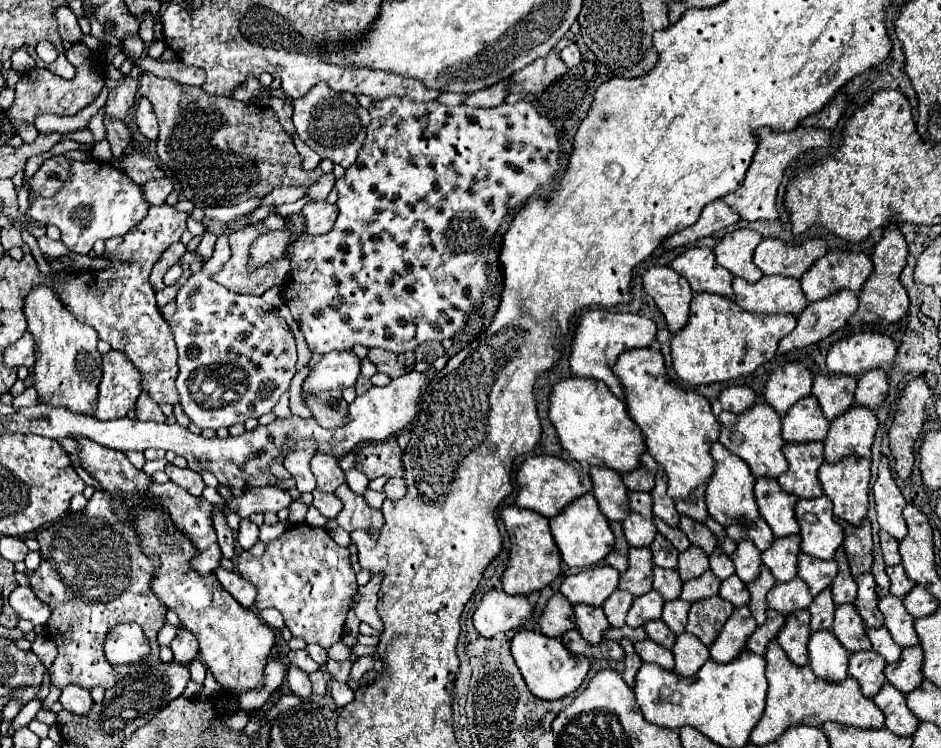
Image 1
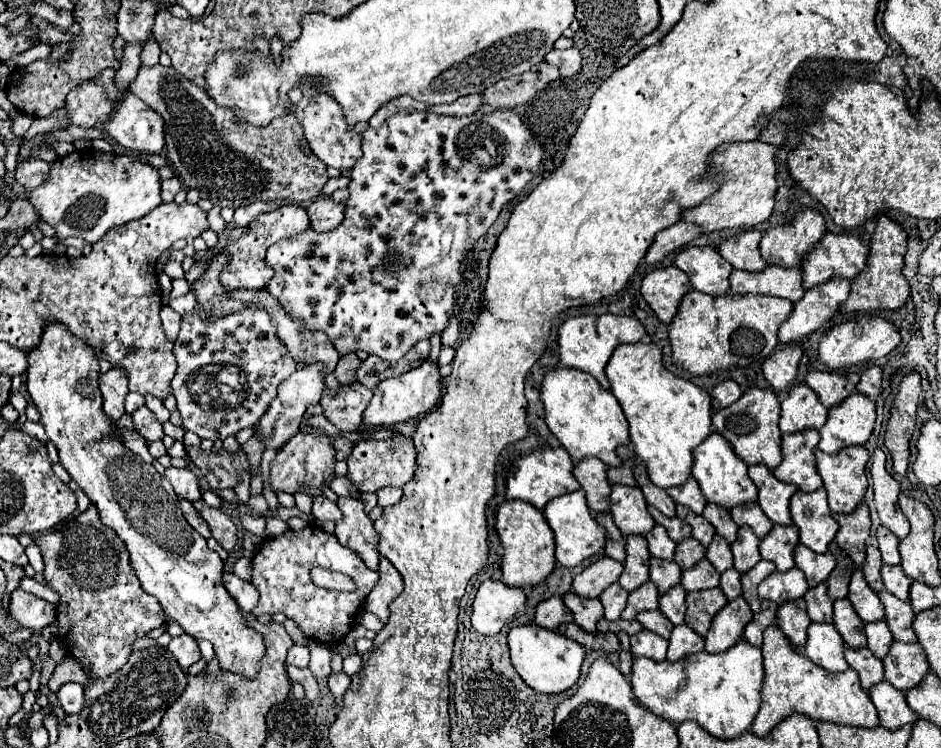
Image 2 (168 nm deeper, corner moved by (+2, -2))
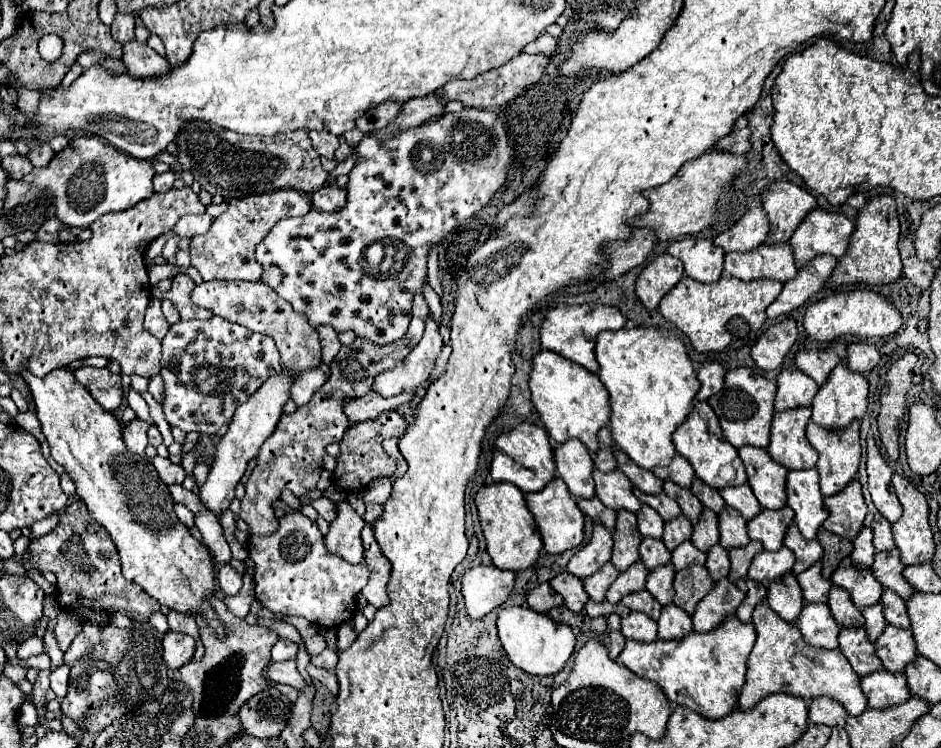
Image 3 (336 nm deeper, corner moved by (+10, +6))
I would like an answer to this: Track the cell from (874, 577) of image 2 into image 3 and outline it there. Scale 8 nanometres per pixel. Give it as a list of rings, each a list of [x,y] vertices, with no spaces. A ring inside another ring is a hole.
[[[864,527],[858,537],[854,539],[854,551],[852,551],[852,563],[856,567],[862,567],[862,569],[870,569],[872,567],[872,561],[874,561],[874,555],[876,555],[876,549],[872,545],[872,529],[870,527]]]

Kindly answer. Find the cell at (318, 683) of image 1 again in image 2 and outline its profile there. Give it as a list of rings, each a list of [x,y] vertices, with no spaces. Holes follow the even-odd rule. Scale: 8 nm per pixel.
[[[288,667],[288,677],[292,681],[298,681],[304,689],[306,689],[306,697],[310,701],[318,699],[318,693],[320,693],[320,687],[318,687],[318,681],[316,677],[312,675],[310,669],[298,669],[298,667]]]

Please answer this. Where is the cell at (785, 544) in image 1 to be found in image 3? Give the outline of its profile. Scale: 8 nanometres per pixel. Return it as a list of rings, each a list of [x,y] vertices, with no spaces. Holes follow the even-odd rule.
[[[784,505],[782,509],[762,509],[754,519],[748,521],[748,535],[754,541],[760,541],[764,549],[778,551],[782,547],[784,533],[794,521],[794,511]]]

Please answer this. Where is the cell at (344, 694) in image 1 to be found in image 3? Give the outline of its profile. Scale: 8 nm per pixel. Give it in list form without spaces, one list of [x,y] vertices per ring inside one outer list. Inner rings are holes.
[[[324,649],[320,655],[314,655],[312,661],[316,667],[324,667],[328,671],[334,671],[334,667],[338,663],[338,655],[332,649]]]

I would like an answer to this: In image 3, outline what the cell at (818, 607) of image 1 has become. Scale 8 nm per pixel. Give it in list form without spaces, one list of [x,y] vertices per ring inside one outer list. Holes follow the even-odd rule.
[[[820,561],[814,563],[812,567],[808,567],[806,571],[802,571],[796,579],[802,587],[806,603],[826,603],[832,581],[822,577],[822,563]]]

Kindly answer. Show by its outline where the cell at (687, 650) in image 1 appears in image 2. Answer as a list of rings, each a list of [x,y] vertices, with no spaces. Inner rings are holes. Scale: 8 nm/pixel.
[[[680,625],[672,629],[670,635],[670,647],[668,647],[668,661],[680,661],[688,655],[694,655],[698,651],[704,651],[704,639],[696,635],[688,625]]]

